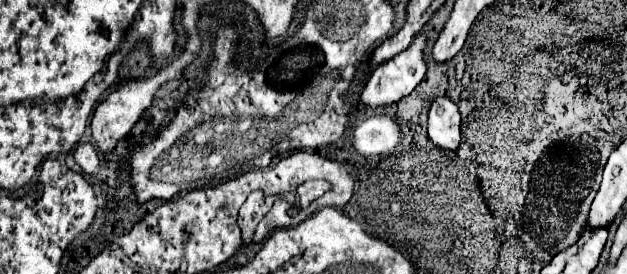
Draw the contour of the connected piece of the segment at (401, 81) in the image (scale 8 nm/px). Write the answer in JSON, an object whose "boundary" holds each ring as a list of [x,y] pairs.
{"boundary":[[[419,32],[417,36],[415,36],[415,40],[409,44],[409,48],[405,48],[401,54],[397,54],[397,56],[393,56],[391,60],[387,60],[385,64],[379,64],[375,70],[373,70],[373,74],[371,74],[371,78],[369,78],[369,82],[367,82],[367,86],[365,86],[365,90],[363,90],[363,104],[367,104],[367,106],[385,106],[385,104],[393,104],[393,102],[399,102],[403,96],[407,96],[407,94],[411,94],[413,90],[415,90],[415,86],[423,80],[423,76],[425,76],[425,72],[427,72],[427,64],[425,64],[425,44],[427,44],[427,36],[423,34],[423,32]]]}

